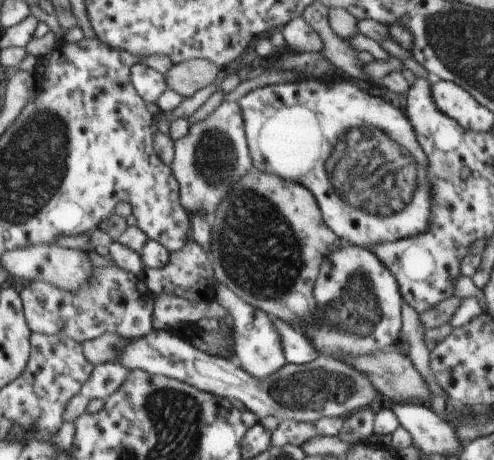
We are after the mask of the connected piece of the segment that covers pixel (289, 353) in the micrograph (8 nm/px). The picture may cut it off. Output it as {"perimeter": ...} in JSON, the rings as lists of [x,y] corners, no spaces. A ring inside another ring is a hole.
{"perimeter":[[[271,317],[273,325],[280,335],[282,348],[289,364],[306,364],[319,357],[319,353],[309,340],[296,330],[291,323],[277,317]]]}

